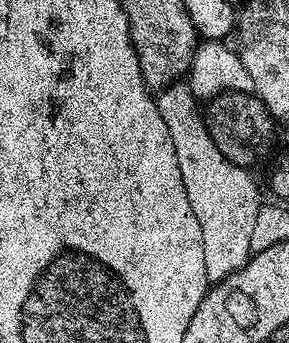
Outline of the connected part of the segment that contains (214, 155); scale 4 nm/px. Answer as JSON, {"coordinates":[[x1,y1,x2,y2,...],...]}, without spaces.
{"coordinates":[[178,79,165,86,156,94,159,115,163,115,163,123,171,135,171,143,175,147,175,159,179,159,179,175,183,175,183,187,187,191,187,200,191,202,191,211,195,211,195,219,199,219,199,231,203,231,203,267,207,267,207,279,211,283,222,281,244,266,253,253,251,234,254,232,255,219,263,204,261,189,252,177,250,170,244,165,231,163,219,151,215,139,211,139,209,126,203,116,199,98,192,87,184,80]]}

